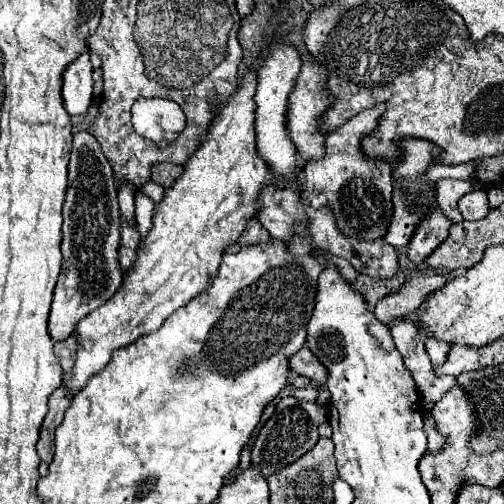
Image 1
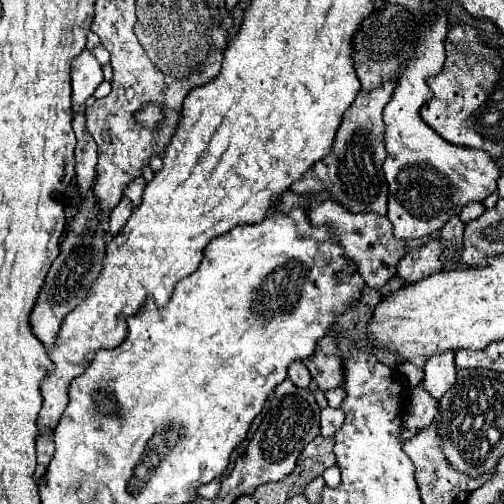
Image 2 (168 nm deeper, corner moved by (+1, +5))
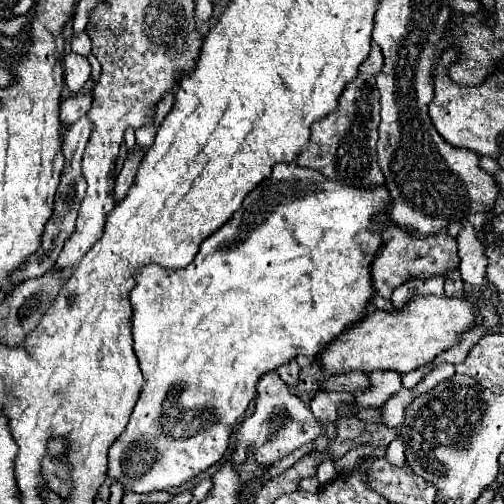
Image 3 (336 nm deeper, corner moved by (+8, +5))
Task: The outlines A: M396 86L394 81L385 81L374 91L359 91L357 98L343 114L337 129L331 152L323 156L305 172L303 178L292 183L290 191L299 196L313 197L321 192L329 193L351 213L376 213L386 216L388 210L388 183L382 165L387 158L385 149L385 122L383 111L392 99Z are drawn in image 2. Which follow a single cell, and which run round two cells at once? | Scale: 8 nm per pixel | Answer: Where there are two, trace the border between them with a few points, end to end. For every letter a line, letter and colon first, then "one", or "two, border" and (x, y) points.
A: one

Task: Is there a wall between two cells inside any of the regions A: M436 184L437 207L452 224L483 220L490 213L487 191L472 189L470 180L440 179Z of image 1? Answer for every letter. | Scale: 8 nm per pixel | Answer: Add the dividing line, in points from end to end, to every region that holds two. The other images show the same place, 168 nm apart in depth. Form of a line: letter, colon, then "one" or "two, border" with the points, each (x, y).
A: two, border (472, 191), (468, 191), (457, 202), (457, 207), (464, 220)

